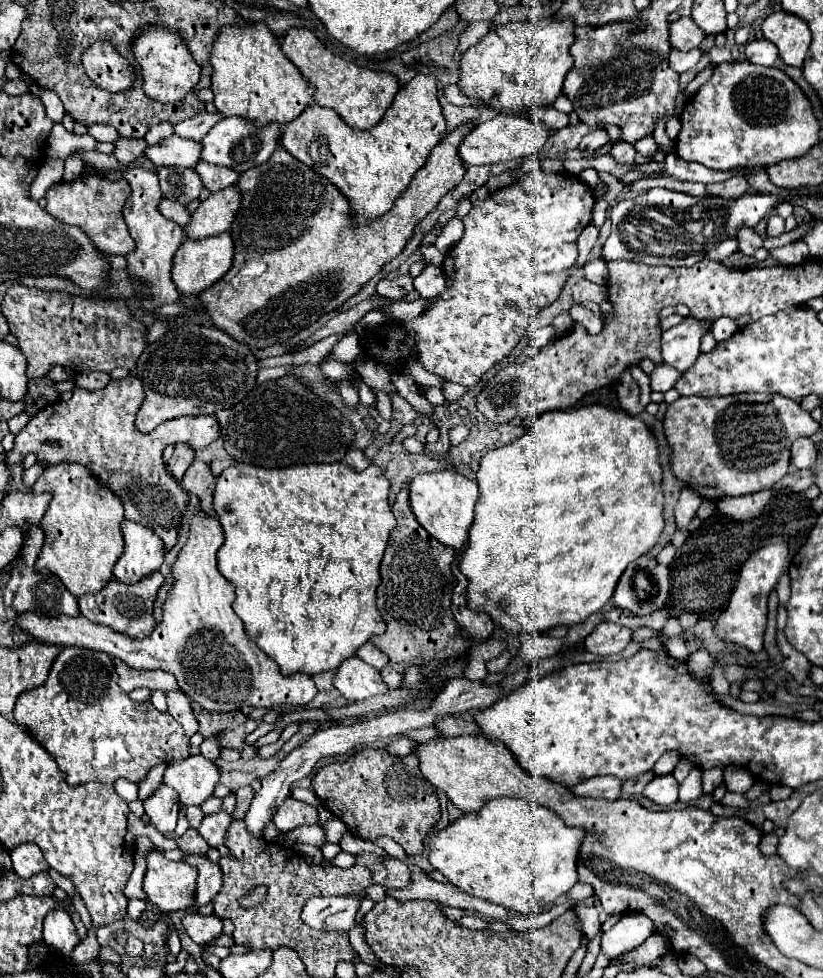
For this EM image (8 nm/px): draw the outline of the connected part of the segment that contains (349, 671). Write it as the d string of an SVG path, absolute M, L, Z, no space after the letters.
M356 656L340 664L334 676L334 686L342 692L344 698L352 702L388 692L388 686L382 682L380 672Z

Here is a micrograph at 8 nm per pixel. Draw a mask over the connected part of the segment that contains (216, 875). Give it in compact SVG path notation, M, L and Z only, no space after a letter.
M180 848L168 850L166 856L169 860L188 862L188 864L198 868L198 888L196 888L193 907L198 908L208 904L218 894L218 890L222 888L222 868L220 868L220 864L216 864L216 862L212 862L206 856L200 856L200 854L186 856L186 854L180 852Z

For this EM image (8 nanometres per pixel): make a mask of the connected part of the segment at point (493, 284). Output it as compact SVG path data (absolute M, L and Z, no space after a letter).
M546 172L526 174L526 176L520 176L516 182L512 182L512 184L508 184L508 186L492 192L488 198L474 202L472 210L462 218L462 222L464 222L464 236L462 236L462 240L446 254L446 260L444 260L444 264L442 264L442 270L444 270L444 274L446 274L446 290L444 290L438 298L434 298L434 302L432 302L432 306L428 308L428 312L426 312L424 316L420 316L418 320L402 322L402 326L400 326L398 320L394 320L394 322L388 322L386 328L368 332L368 336L364 336L364 346L370 348L370 356L374 356L378 362L384 362L384 364L392 366L394 370L400 370L400 368L402 368L402 362L404 362L406 356L408 356L408 358L416 358L416 360L422 362L422 366L424 366L428 372L434 372L434 374L438 374L438 376L442 376L442 378L446 378L446 380L450 380L450 382L456 382L456 384L462 384L462 386L468 386L468 388L474 386L486 370L490 370L498 360L506 358L506 356L512 352L512 348L514 348L514 346L518 344L518 340L522 338L522 334L524 334L530 318L534 318L544 306L548 306L550 302L554 302L554 300L558 298L558 294L560 294L560 290L562 290L562 286L564 286L564 282L566 282L566 278L568 278L568 276L566 276L566 274L568 274L568 268L572 268L572 266L576 264L576 258L578 258L576 240L578 240L580 232L582 232L582 230L590 224L590 220L592 220L594 202L596 202L596 200L594 200L592 188L586 186L586 184L582 184L576 176L566 174L566 172L564 172L564 174L546 174Z

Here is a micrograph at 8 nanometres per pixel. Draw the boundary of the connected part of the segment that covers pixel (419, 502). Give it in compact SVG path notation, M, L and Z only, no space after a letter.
M456 470L424 472L410 480L410 506L422 528L438 542L458 550L466 544L468 530L474 520L474 506L478 502L478 484Z

